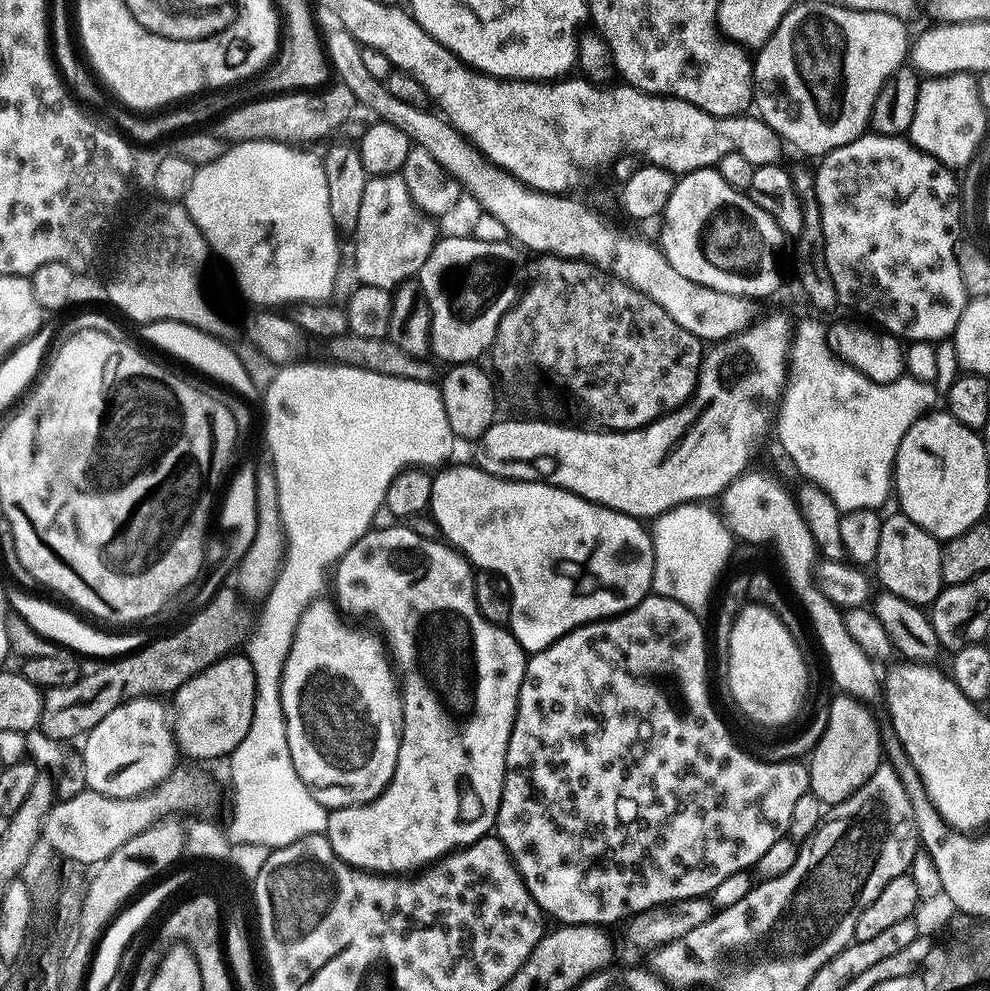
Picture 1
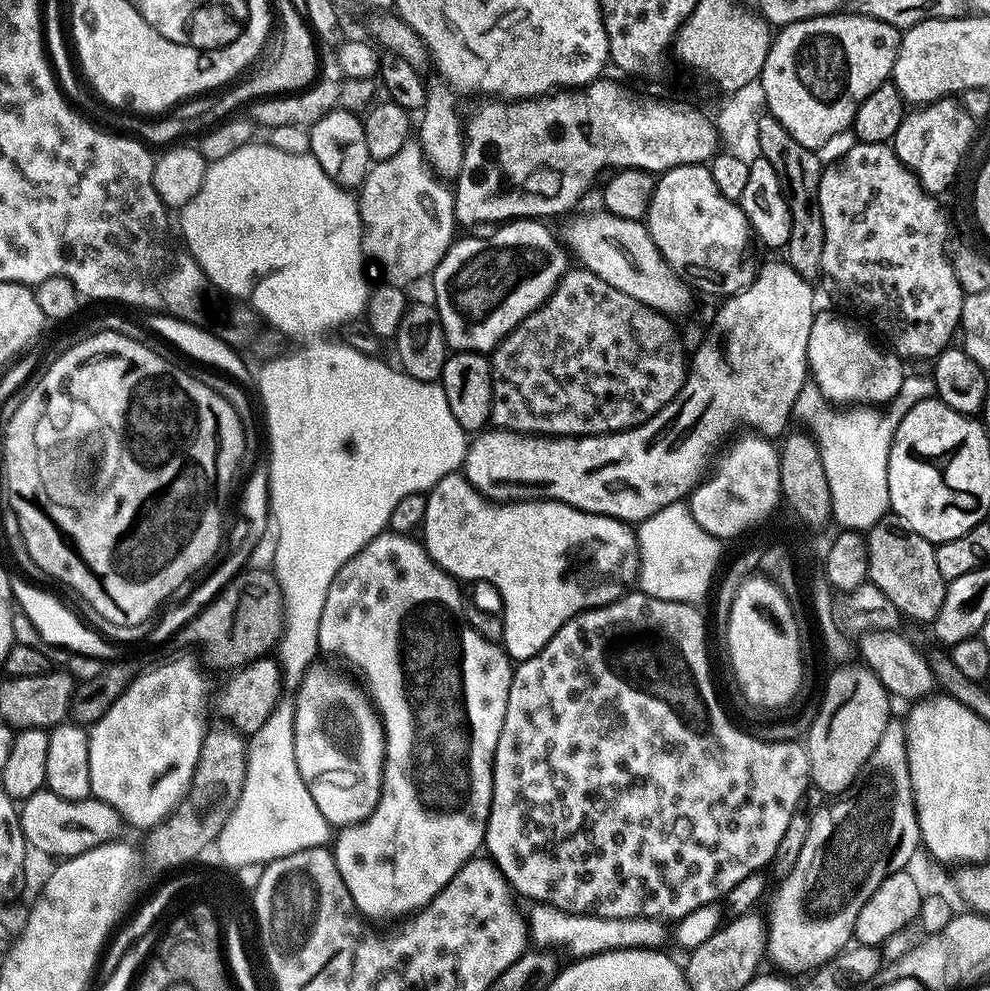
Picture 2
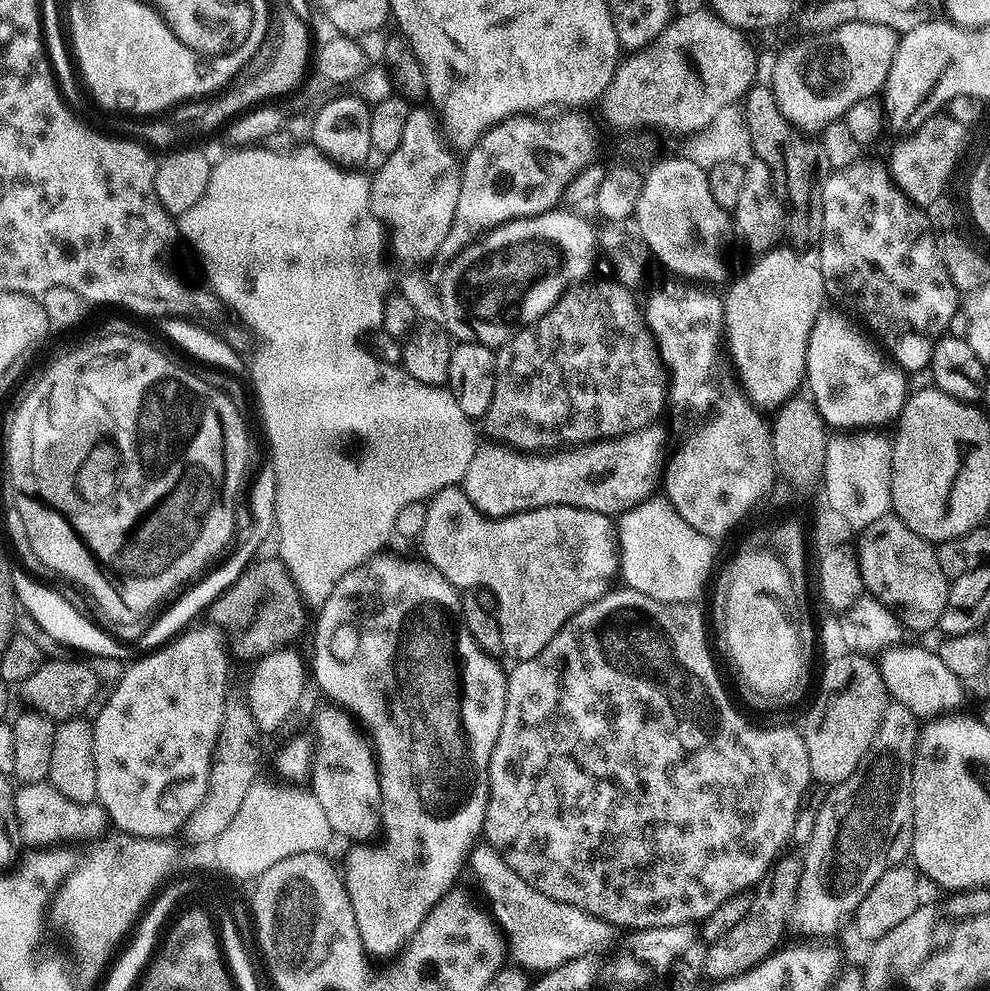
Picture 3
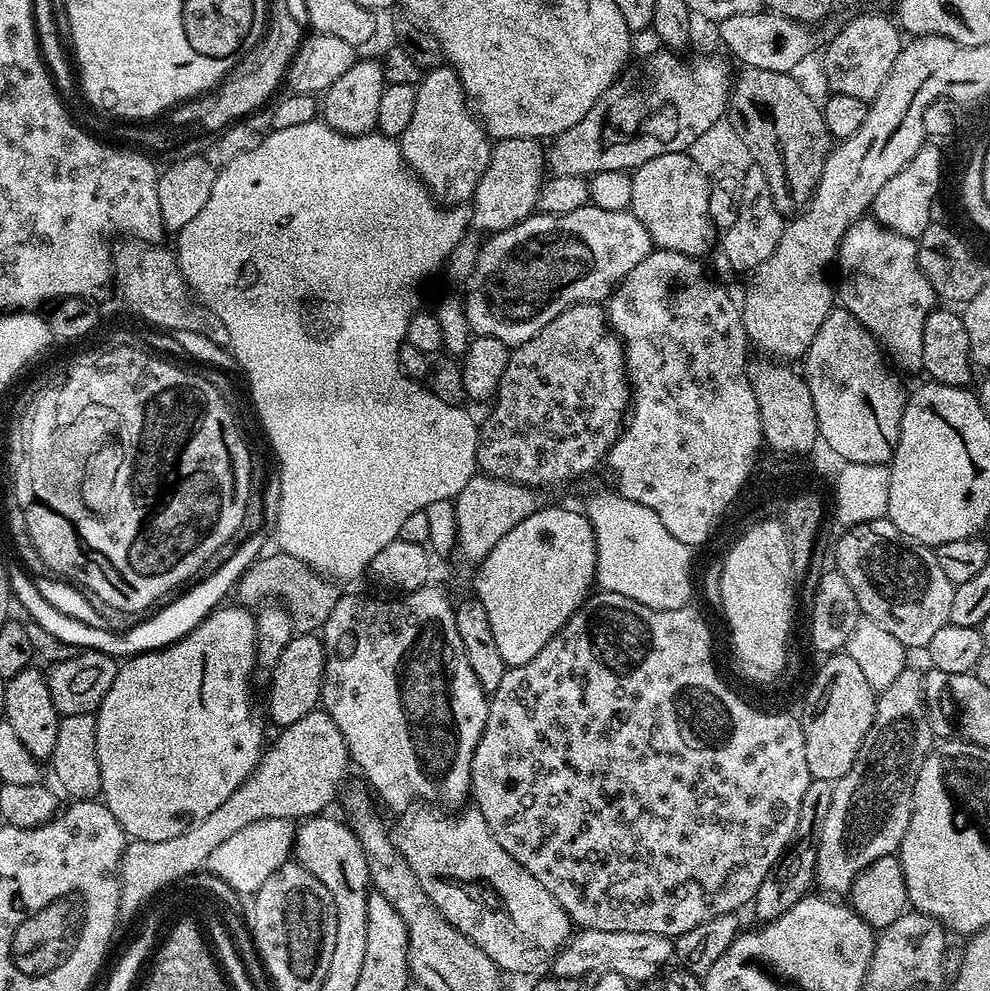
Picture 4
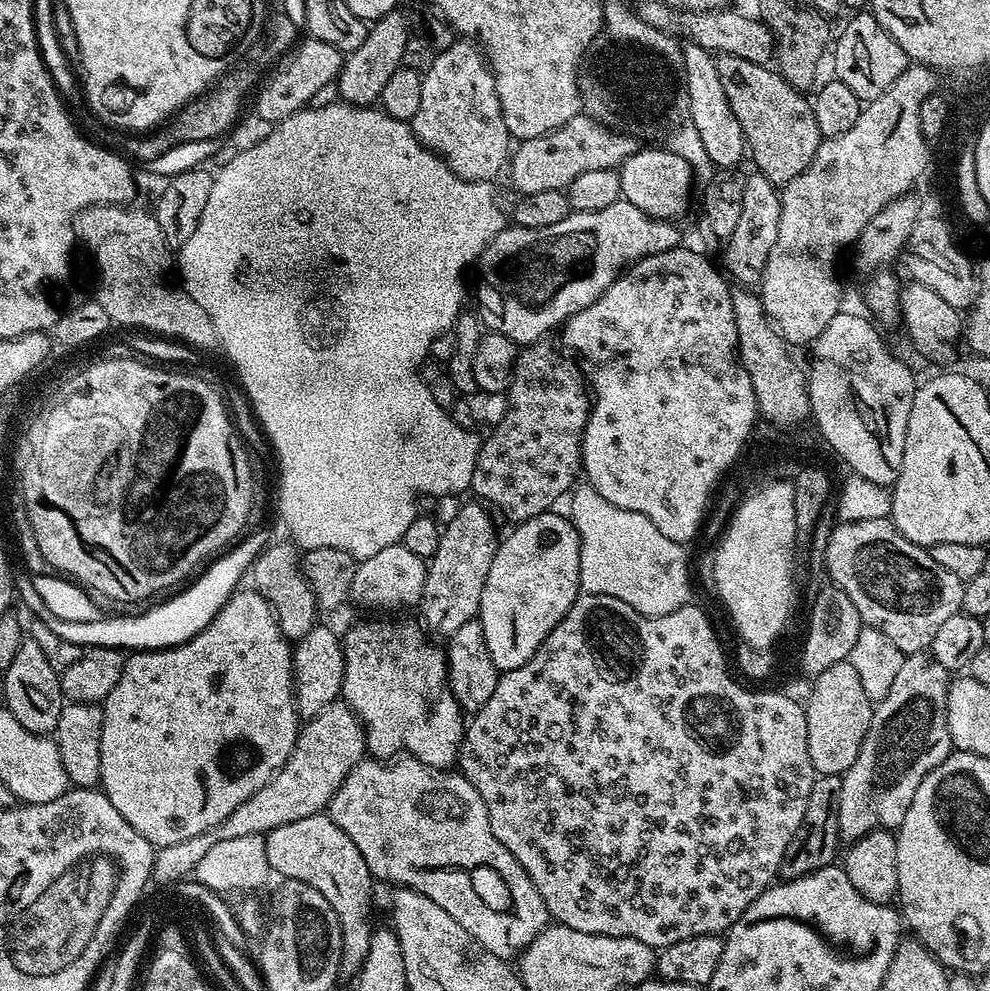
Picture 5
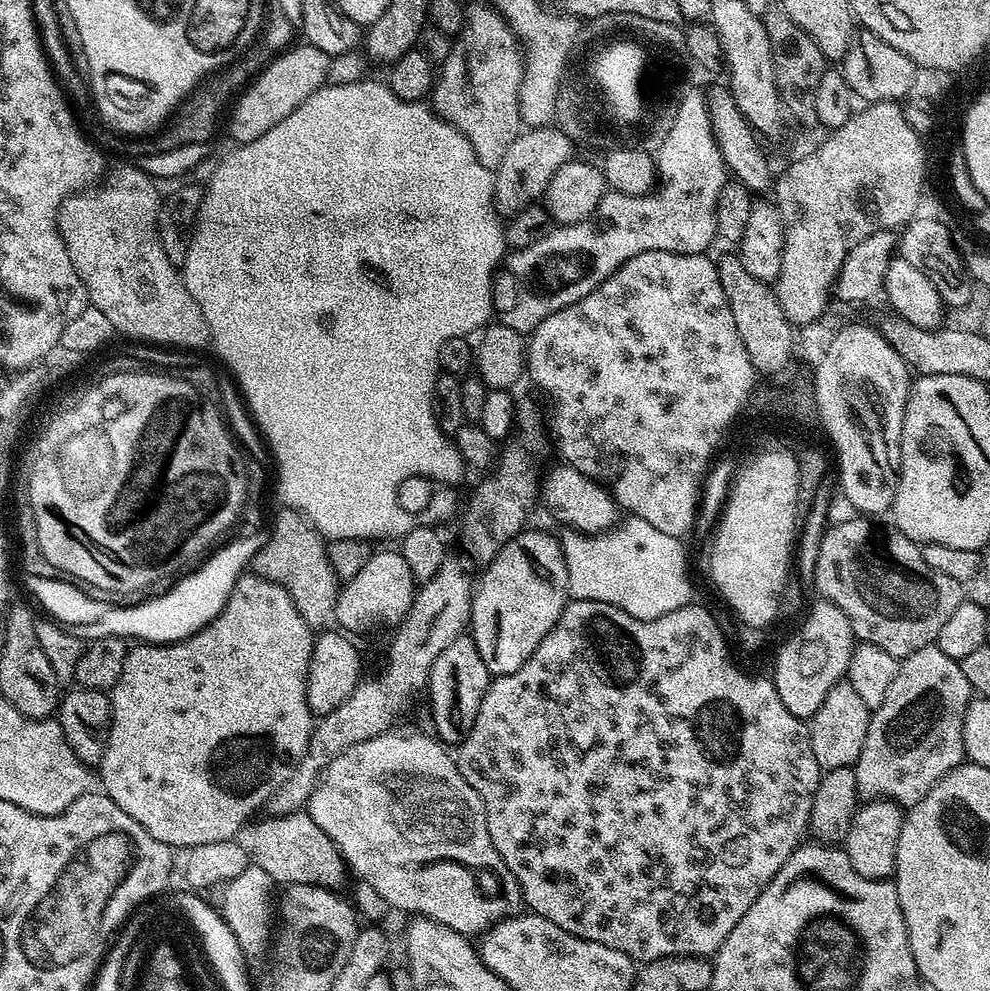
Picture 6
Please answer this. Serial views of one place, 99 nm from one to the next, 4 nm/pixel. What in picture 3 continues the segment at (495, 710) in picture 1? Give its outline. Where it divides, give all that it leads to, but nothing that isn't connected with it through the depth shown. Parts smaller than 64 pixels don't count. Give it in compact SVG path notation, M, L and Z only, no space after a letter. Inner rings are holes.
M392 550L377 552L362 566L350 570L330 590L330 598L319 605L316 616L316 629L312 632L312 660L310 656L310 676L316 684L329 696L333 705L352 713L361 729L370 737L374 749L376 767L380 773L380 823L384 845L380 849L371 848L368 842L356 842L351 845L348 857L342 864L344 885L350 894L350 906L354 906L354 918L358 922L358 934L362 938L362 946L369 957L399 957L410 938L422 926L422 922L430 914L430 910L453 887L456 874L465 865L466 859L481 839L488 805L488 767L490 754L494 750L494 742L498 742L498 730L502 730L502 714L506 710L506 686L508 678L505 669L500 669L500 660L487 656L470 638L470 630L464 625L464 615L460 613L461 593L445 576L423 559L407 560L404 556L395 556Z

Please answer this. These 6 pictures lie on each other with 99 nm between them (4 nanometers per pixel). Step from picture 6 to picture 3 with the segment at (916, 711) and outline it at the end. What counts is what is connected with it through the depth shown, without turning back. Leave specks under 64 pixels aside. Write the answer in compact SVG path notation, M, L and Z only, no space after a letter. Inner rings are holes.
M889 703L884 711L878 734L870 742L870 750L858 762L858 770L850 774L825 795L824 802L816 811L816 821L810 842L804 848L802 878L792 906L790 928L801 932L804 938L813 932L816 938L832 938L832 935L851 921L862 898L870 894L870 886L886 874L886 870L896 868L909 859L912 850L912 764L916 761L916 743L920 741L921 721L906 706Z

